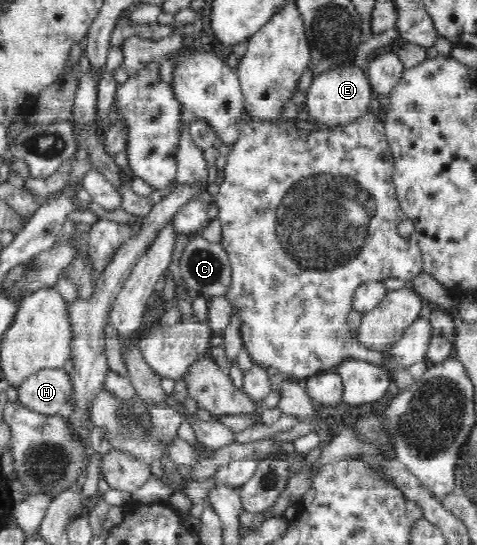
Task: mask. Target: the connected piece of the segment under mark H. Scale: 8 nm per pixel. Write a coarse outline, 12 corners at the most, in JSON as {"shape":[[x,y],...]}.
{"shape":[[42,368],[18,386],[18,401],[42,415],[65,412],[72,378]]}

